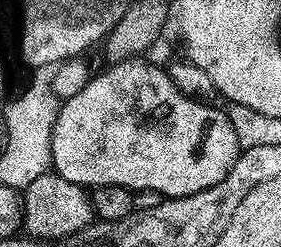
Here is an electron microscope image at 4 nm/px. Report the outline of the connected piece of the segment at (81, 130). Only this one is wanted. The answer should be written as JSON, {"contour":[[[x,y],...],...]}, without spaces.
{"contour":[[[132,59],[102,68],[103,71],[98,77],[91,78],[78,93],[73,93],[69,98],[61,101],[61,109],[57,112],[55,127],[51,135],[52,172],[59,174],[63,179],[71,179],[71,183],[79,183],[86,187],[118,185],[134,191],[155,192],[163,199],[195,195],[195,191],[207,191],[207,187],[215,187],[215,183],[219,183],[219,179],[223,179],[223,175],[231,171],[237,154],[243,148],[242,142],[235,133],[235,127],[229,121],[228,112],[224,108],[216,109],[215,106],[209,105],[213,103],[183,95],[183,91],[175,87],[175,83],[169,78],[164,68],[160,69],[159,66],[143,60],[147,59]]]}

